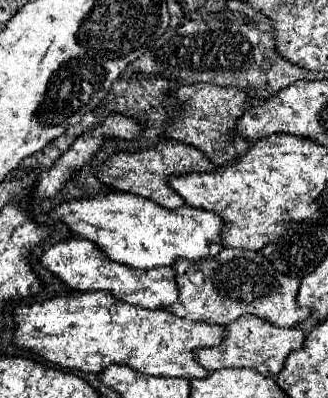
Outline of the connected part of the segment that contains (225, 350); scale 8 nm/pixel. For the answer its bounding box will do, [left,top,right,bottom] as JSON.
[197,315,305,377]

